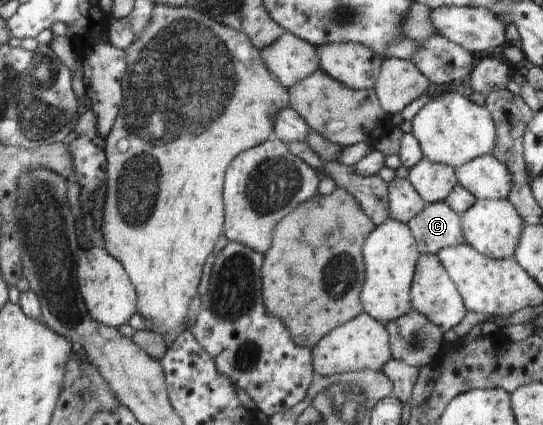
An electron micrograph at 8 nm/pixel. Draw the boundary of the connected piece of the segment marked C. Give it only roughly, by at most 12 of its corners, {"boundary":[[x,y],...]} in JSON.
{"boundary":[[429,203],[406,224],[420,254],[464,242],[460,216]]}

